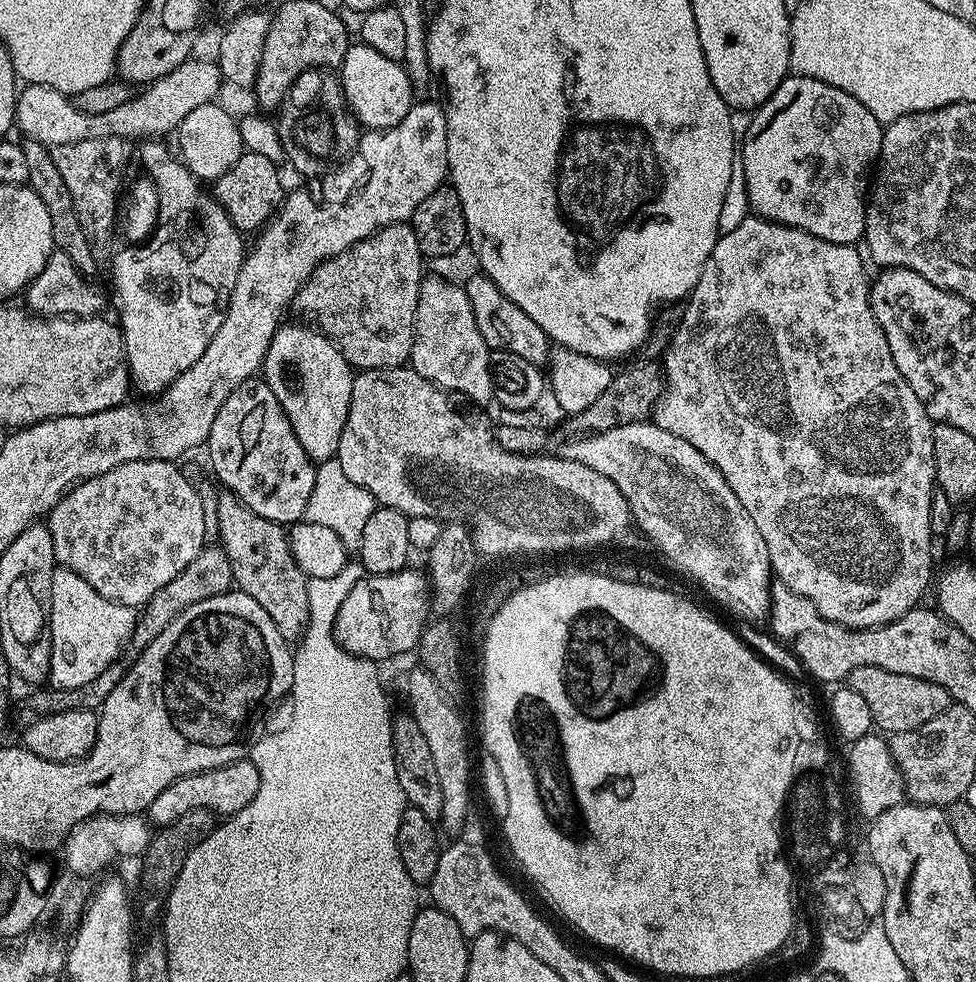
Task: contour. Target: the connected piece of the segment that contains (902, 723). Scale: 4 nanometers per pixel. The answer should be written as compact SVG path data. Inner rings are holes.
M858 666L847 678L847 687L862 694L866 706L870 706L873 725L881 733L909 732L942 714L950 703L948 691L934 682L922 678L910 678L910 674L894 674L878 666Z

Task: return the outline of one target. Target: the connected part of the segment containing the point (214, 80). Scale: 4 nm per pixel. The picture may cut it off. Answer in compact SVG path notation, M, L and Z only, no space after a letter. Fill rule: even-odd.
M212 58L196 59L185 60L182 66L152 81L143 90L137 91L132 99L116 107L115 110L108 111L107 114L82 114L69 97L41 84L21 87L16 98L15 127L21 128L27 139L37 140L39 144L46 144L52 148L107 136L129 142L164 138L167 132L175 133L179 129L186 114L198 110L198 106L213 103L219 97L216 95L220 92L222 77L217 61Z

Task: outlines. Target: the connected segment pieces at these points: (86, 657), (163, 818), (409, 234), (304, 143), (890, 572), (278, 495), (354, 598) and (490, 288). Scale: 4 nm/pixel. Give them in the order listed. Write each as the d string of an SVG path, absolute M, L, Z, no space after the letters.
M57 570L52 579L52 657L48 671L51 683L58 688L73 688L98 678L106 666L121 659L120 651L131 641L137 619L137 609L102 598L78 574Z
M252 759L235 760L221 768L199 772L196 776L183 776L178 782L166 786L166 790L162 790L158 798L154 798L146 816L156 826L174 822L182 814L190 814L190 810L199 808L210 810L217 817L227 818L254 802L254 794L258 794L259 785L258 766L254 766Z
M411 223L392 224L388 228L379 228L373 236L368 236L362 242L358 242L353 248L348 248L342 254L338 254L333 260L322 262L314 270L314 274L298 290L294 301L295 307L300 307L308 316L313 316L315 323L321 332L328 336L338 346L338 350L347 358L353 369L363 370L365 368L398 368L409 363L412 354L412 343L416 333L416 311L418 310L418 294L420 293L420 282L426 275L425 257L420 255L418 238L414 234Z
M310 68L303 72L288 91L278 115L276 130L281 138L284 160L304 176L324 176L335 164L342 163L351 152L353 155L359 149L361 125L348 107L339 75L331 71Z
M750 214L739 224L738 230L725 232L717 239L714 250L702 270L700 281L694 286L692 295L687 297L686 305L688 304L688 309L685 310L684 317L681 318L680 325L677 326L672 340L670 336L670 343L663 353L663 355L665 354L664 360L662 359L664 391L661 392L650 417L651 423L658 425L662 430L666 430L670 434L678 434L678 438L686 438L686 442L690 442L690 446L694 446L694 450L702 453L724 475L726 482L730 482L730 490L734 490L734 494L738 494L738 502L742 502L742 506L746 506L750 518L754 518L754 526L758 526L762 538L766 538L766 550L770 550L770 562L775 579L779 583L785 584L790 590L794 590L794 594L805 596L818 610L818 614L822 618L847 628L880 628L883 624L889 624L898 618L902 618L902 614L906 614L923 601L920 599L923 598L924 591L927 588L929 591L934 580L934 572L932 576L932 543L934 543L934 537L930 526L932 493L936 488L934 442L932 441L932 425L934 422L926 414L922 402L918 402L918 394L914 394L914 390L910 390L906 378L902 378L898 366L894 366L894 354L890 354L890 342L886 342L886 334L880 323L874 318L870 275L868 276L868 272L864 268L867 268L865 260L859 257L858 250L851 244L826 242L822 238L814 238L814 234L809 232L803 232L785 224L776 224L772 220L763 220L761 216Z
M262 378L242 382L218 410L206 445L208 460L223 487L250 506L254 514L281 526L301 523L306 502L314 491L317 465L302 450L290 418L282 410L274 390Z
M415 566L385 576L365 575L350 590L338 610L336 640L347 652L373 662L388 660L399 652L417 647L420 635L430 620L430 585L428 577Z
M483 274L475 275L469 278L468 284L466 283L466 291L470 298L470 306L474 310L474 318L478 322L478 334L482 334L489 349L518 354L518 358L526 358L526 362L537 366L547 365L554 345L542 330L542 326L538 326L534 318L518 310L518 306L514 306L514 302L510 302L510 298L506 298L506 294L498 290L491 278Z

